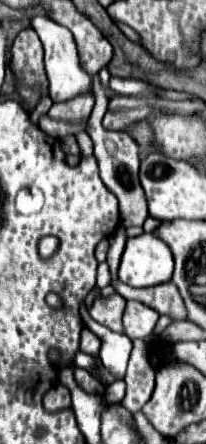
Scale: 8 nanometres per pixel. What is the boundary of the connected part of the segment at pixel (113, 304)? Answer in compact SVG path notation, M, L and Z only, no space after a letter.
M111 295L111 297L101 297L97 299L91 309L89 309L89 315L101 323L103 327L111 329L111 331L117 331L117 333L124 333L124 328L121 319L121 313L125 309L125 299L121 295Z

